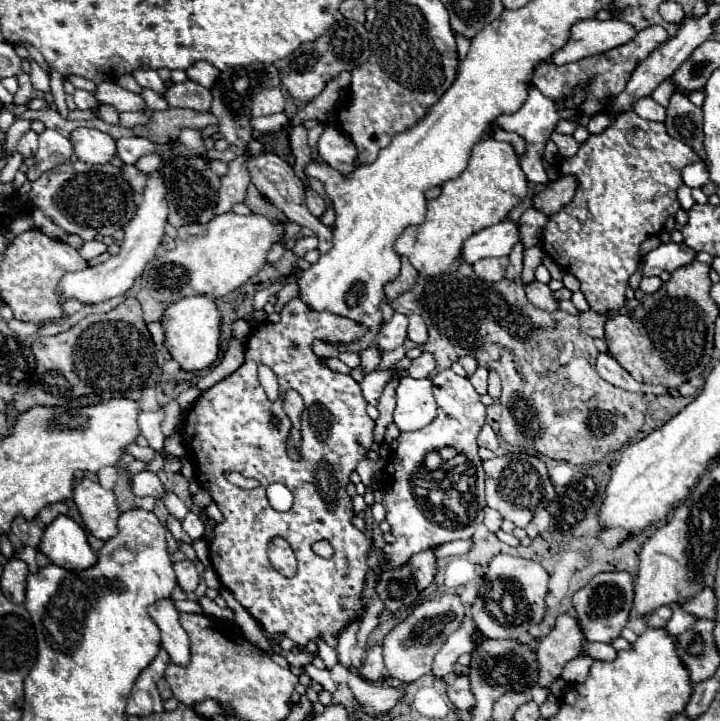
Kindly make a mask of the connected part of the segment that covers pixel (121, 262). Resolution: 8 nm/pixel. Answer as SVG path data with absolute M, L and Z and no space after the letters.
M158 171L148 175L146 181L146 189L140 197L138 209L132 217L132 221L126 225L124 229L124 239L120 243L120 253L112 255L108 261L96 265L96 267L88 267L84 271L76 271L76 273L68 273L62 281L60 281L60 295L62 301L66 299L80 299L84 303L102 303L106 299L118 297L122 293L126 293L132 283L142 275L146 263L154 257L160 239L164 235L164 225L166 225L166 217L168 217L168 205L166 205L166 187L162 183L162 177Z

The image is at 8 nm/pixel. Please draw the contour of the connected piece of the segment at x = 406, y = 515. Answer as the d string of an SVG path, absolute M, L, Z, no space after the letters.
M452 369L436 373L432 383L434 383L434 397L438 403L438 417L430 425L426 425L418 431L400 433L398 447L394 449L394 453L384 469L384 479L382 479L384 501L382 501L382 505L386 509L386 521L392 527L390 533L394 535L394 543L386 543L382 547L382 553L384 553L384 563L380 563L382 573L388 569L404 567L412 555L422 553L424 549L436 547L440 543L456 541L456 539L470 539L476 531L476 523L478 523L476 519L466 527L448 529L446 525L436 521L436 515L432 515L432 513L428 515L428 509L418 509L418 501L416 501L414 487L412 487L412 477L416 475L416 471L420 469L420 465L424 463L424 459L430 451L438 451L442 447L452 447L458 453L468 457L468 461L476 469L476 473L474 473L476 499L478 499L480 507L484 507L484 469L482 469L482 461L478 457L476 437L478 437L482 425L486 423L484 421L486 405L482 405L482 401L478 401L478 393L472 387L472 383L466 377L458 377Z

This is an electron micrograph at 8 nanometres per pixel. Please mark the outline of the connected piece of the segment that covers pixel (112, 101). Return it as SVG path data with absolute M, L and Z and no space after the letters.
M110 81L98 83L98 85L96 85L96 91L94 91L94 97L96 97L98 103L114 107L118 113L122 113L122 111L140 111L140 109L146 109L146 105L144 105L144 101L142 101L140 95L130 93L130 91L118 87L116 83L110 83Z

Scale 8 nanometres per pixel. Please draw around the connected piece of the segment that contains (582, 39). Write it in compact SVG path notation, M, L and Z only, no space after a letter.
M620 19L578 21L576 25L572 25L570 37L564 49L558 49L556 53L552 53L552 57L546 59L546 63L554 63L554 65L576 63L584 57L600 55L614 47L620 47L628 43L634 35L636 35L636 29L630 23L624 23Z

